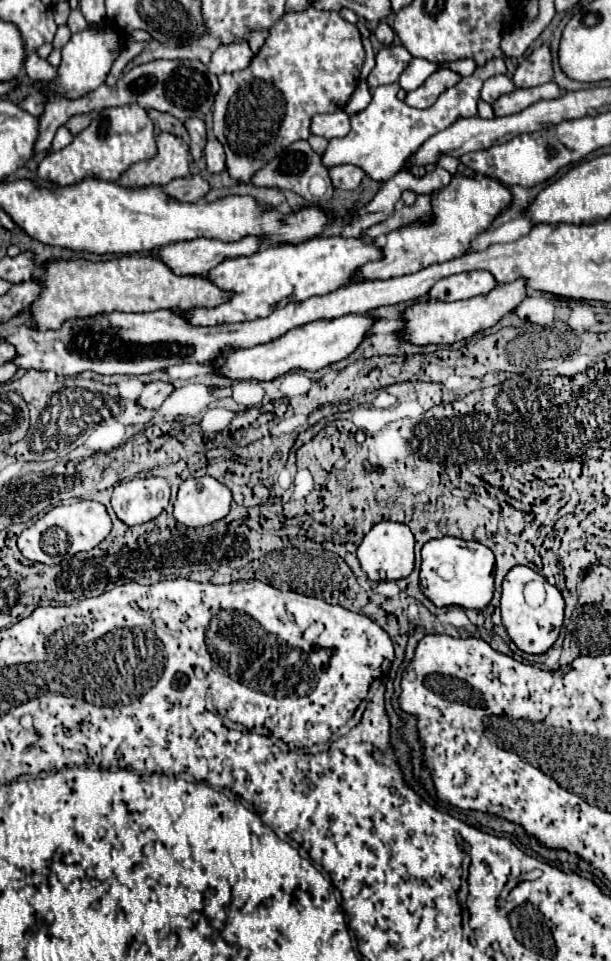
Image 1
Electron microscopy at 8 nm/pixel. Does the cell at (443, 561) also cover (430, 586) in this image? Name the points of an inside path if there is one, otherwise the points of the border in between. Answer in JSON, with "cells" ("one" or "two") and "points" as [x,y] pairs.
{"cells":"one","points":[[426,566],[427,574]]}

